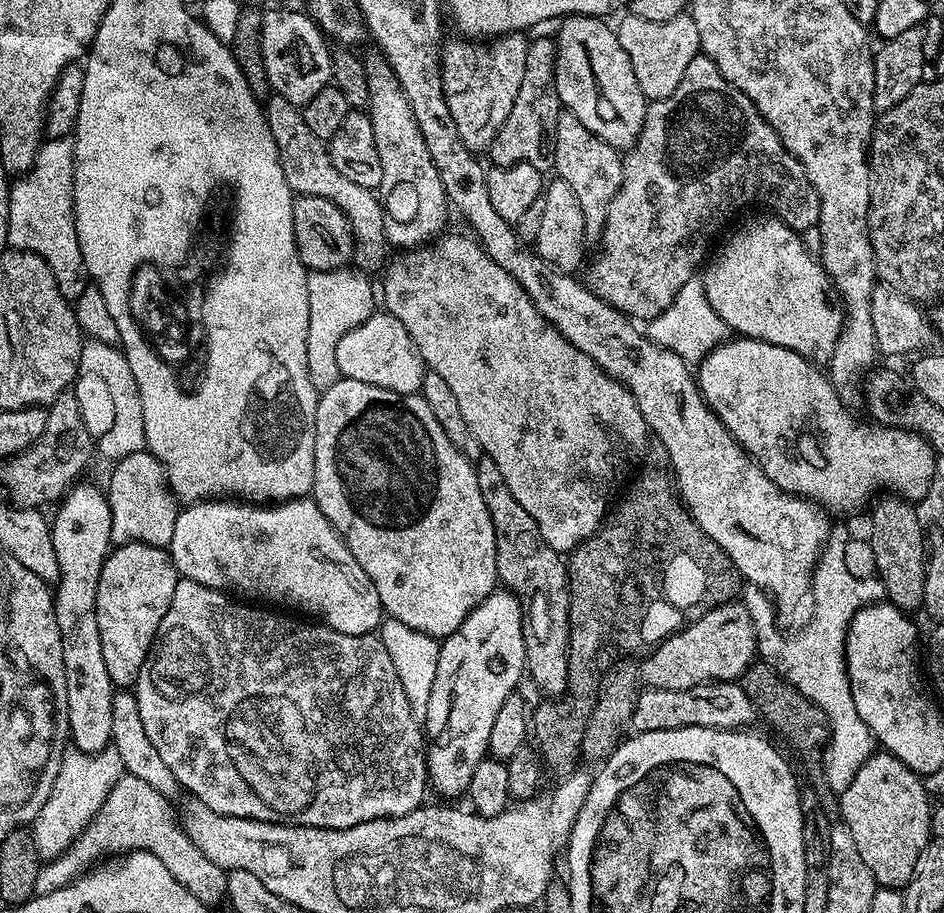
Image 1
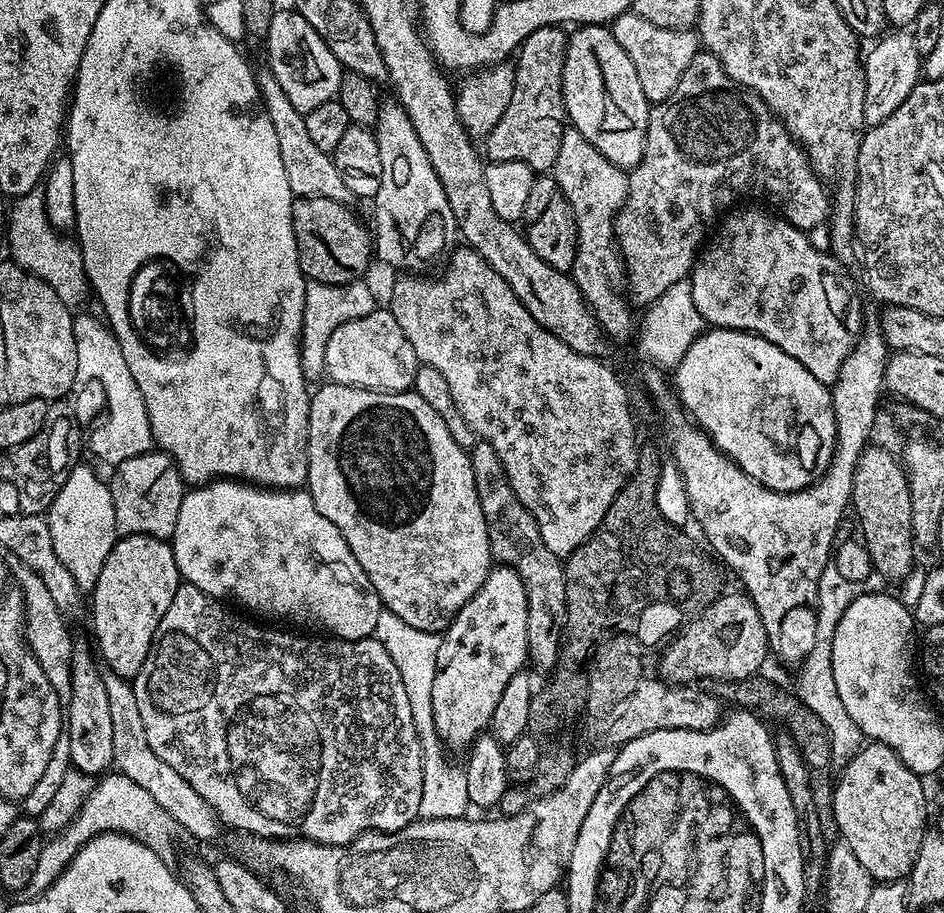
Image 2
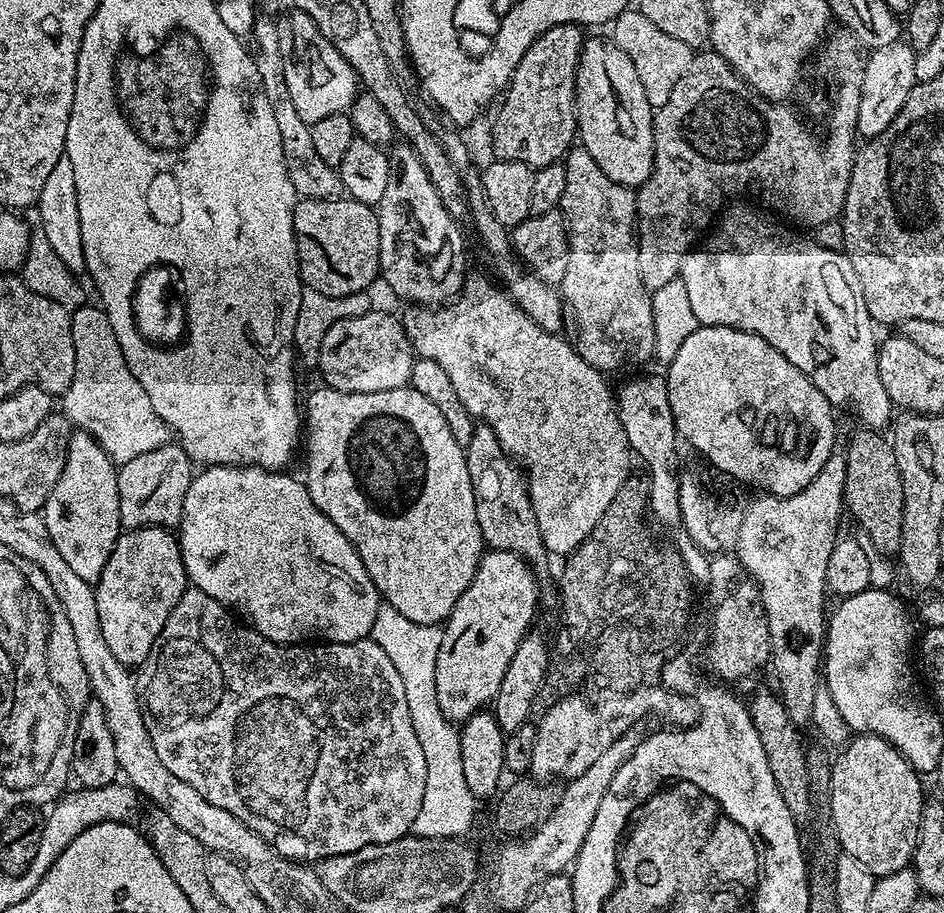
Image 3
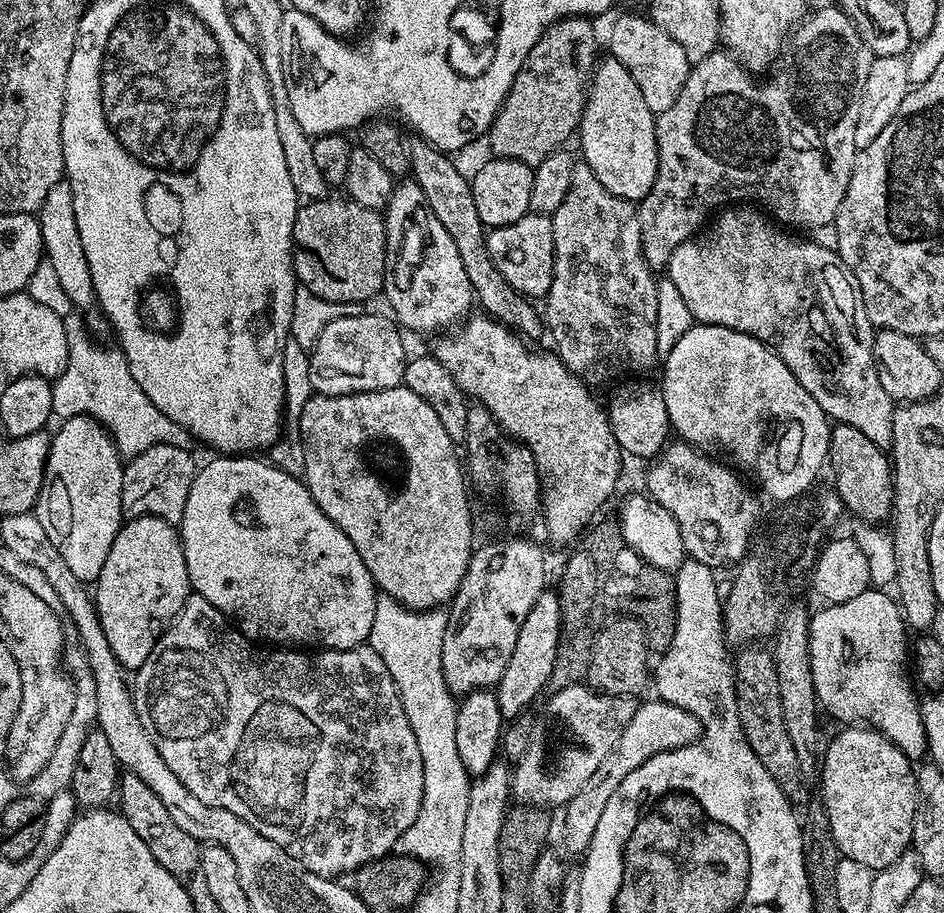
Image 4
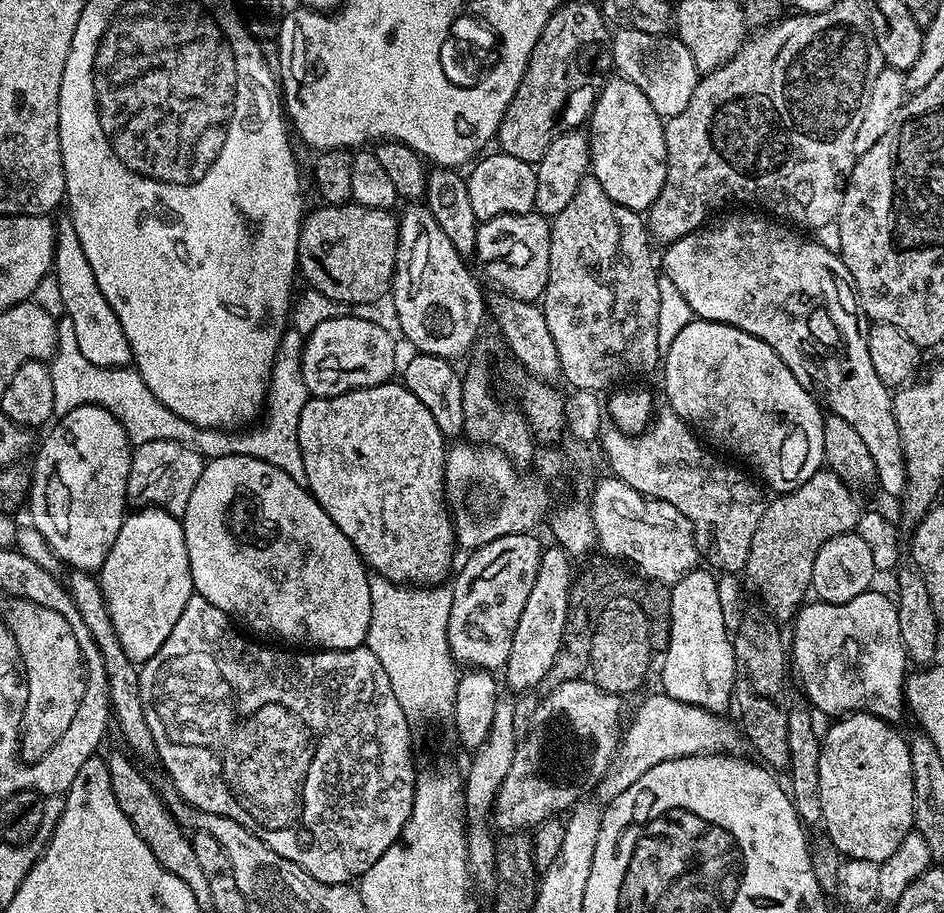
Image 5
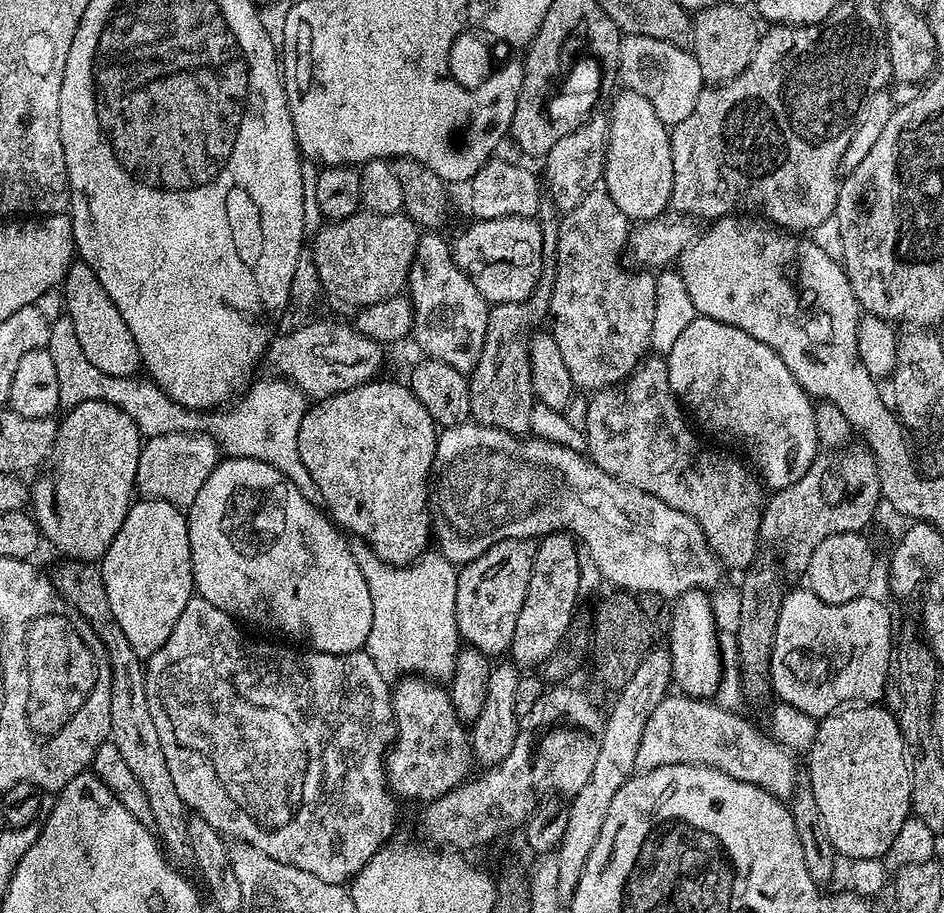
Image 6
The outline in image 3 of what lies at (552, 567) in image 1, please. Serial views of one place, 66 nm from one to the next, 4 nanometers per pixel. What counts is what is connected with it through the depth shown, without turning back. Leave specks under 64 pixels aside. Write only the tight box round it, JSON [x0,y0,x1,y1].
[463,424,550,570]

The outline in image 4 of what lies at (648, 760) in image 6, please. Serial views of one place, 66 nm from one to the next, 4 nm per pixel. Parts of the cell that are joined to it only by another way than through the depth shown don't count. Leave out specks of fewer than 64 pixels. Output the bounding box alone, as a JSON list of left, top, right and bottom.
[563,698,702,854]

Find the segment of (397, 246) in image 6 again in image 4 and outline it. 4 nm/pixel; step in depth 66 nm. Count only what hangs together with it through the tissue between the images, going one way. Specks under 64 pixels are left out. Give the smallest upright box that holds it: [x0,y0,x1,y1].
[292,198,386,304]

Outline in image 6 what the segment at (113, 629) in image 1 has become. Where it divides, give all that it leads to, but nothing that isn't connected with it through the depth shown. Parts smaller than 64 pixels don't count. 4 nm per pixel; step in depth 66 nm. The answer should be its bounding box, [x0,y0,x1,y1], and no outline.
[99,499,194,656]

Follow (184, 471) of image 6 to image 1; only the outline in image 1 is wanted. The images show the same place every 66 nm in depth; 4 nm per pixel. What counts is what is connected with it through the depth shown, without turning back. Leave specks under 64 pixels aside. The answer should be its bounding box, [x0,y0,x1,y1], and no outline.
[106,452,178,549]

